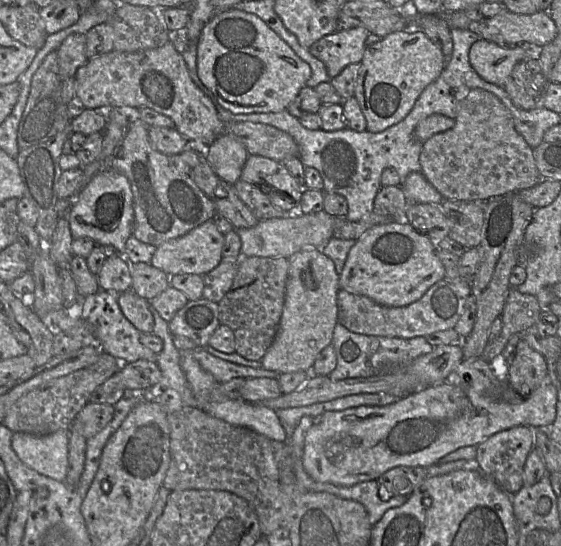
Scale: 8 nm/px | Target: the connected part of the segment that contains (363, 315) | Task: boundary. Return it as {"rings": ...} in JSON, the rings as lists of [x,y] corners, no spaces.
{"rings":[[[469,281],[436,282],[417,301],[402,307],[388,307],[367,296],[339,289],[337,295],[338,322],[349,331],[372,336],[410,339],[426,337],[437,331],[454,329],[460,319],[468,297],[472,295]]]}

